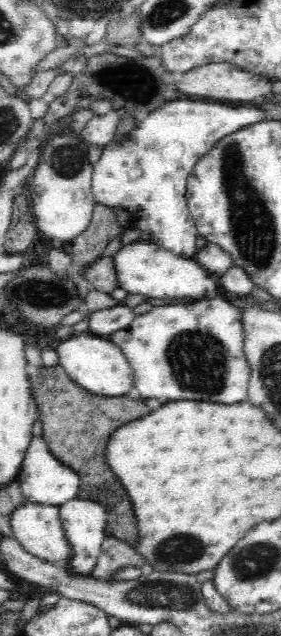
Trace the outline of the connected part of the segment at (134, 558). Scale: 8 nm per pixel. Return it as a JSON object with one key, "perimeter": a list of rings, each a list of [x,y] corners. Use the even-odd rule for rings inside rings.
{"perimeter":[[[107,536],[100,550],[99,560],[91,576],[95,580],[113,579],[113,576],[123,570],[123,568],[141,568],[142,570],[152,570],[147,565],[147,559],[141,553],[135,552],[125,542],[121,542],[111,536]]]}

